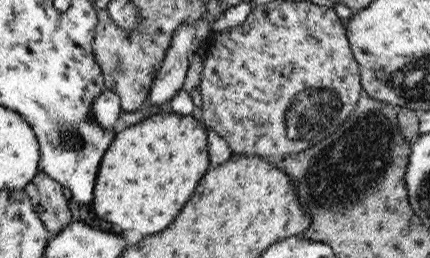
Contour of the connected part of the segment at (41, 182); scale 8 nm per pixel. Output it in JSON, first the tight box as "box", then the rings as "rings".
{"box":[23,170,72,236],"rings":[[[39,170],[36,177],[23,189],[32,199],[40,218],[47,224],[51,236],[55,236],[72,222],[69,200],[63,195],[63,189],[64,185],[43,170]]]}

